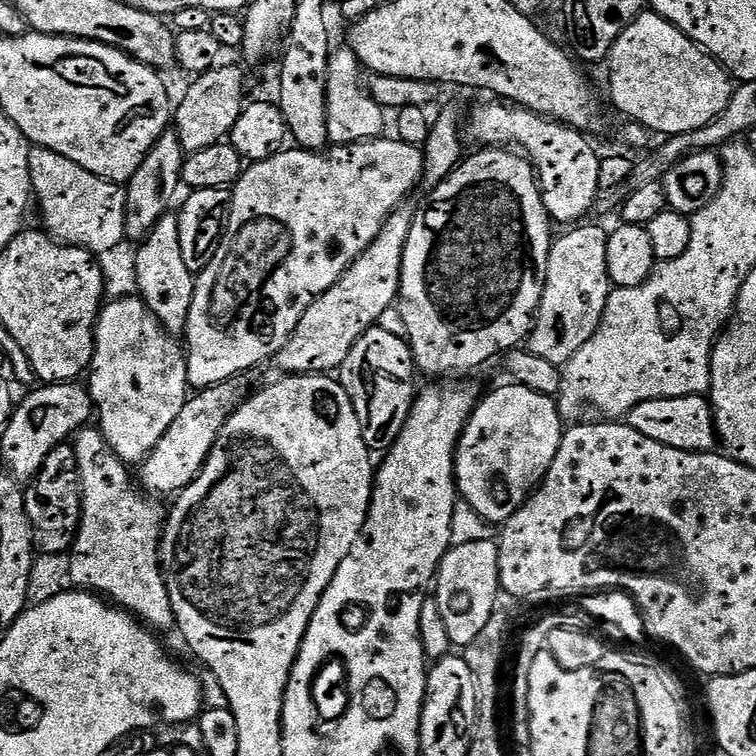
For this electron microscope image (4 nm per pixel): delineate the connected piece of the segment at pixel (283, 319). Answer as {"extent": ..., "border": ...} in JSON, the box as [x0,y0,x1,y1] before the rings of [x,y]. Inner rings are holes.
{"extent":[182,138,424,390],"border":[[[377,138],[375,140],[363,140],[360,144],[341,144],[329,147],[327,150],[309,152],[307,148],[299,146],[289,147],[287,150],[276,152],[270,158],[249,163],[240,174],[231,189],[232,209],[228,215],[228,223],[224,229],[224,236],[220,239],[218,250],[210,262],[195,277],[194,298],[190,302],[190,314],[188,324],[182,333],[186,341],[186,355],[188,357],[188,387],[192,390],[209,388],[215,384],[221,384],[232,380],[241,374],[248,374],[255,364],[264,364],[271,361],[286,346],[286,342],[294,334],[298,322],[302,322],[302,314],[316,301],[319,296],[326,294],[334,282],[342,278],[344,271],[351,266],[359,256],[366,251],[378,238],[382,226],[388,217],[401,207],[400,204],[416,187],[421,187],[424,179],[424,154],[417,145],[407,144],[399,138]]]}

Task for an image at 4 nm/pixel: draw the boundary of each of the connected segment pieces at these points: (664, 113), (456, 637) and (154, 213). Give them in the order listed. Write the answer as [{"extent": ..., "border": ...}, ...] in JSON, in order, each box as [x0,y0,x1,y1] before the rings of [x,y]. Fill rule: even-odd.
[{"extent":[606,10,734,138],"border":[[[651,10],[641,12],[638,19],[618,38],[618,42],[614,42],[606,67],[608,88],[612,91],[612,100],[617,110],[625,112],[629,121],[647,128],[649,133],[661,132],[659,135],[664,138],[698,130],[714,122],[714,118],[726,110],[734,91],[733,77],[723,64],[699,48],[686,34],[682,34],[682,30]]]},{"extent":[434,540,502,646],"border":[[[492,540],[466,542],[449,548],[434,584],[434,602],[446,622],[453,645],[466,646],[479,638],[497,611],[499,596],[502,596],[500,550]]]},{"extent":[125,130,184,242],"border":[[[175,130],[163,132],[154,142],[154,146],[146,154],[142,166],[134,170],[134,174],[128,179],[126,185],[126,212],[125,212],[125,237],[129,241],[142,242],[152,233],[154,226],[163,216],[169,215],[172,199],[176,191],[181,191],[182,181],[180,175],[184,169],[184,147],[180,144],[180,138]]]}]

